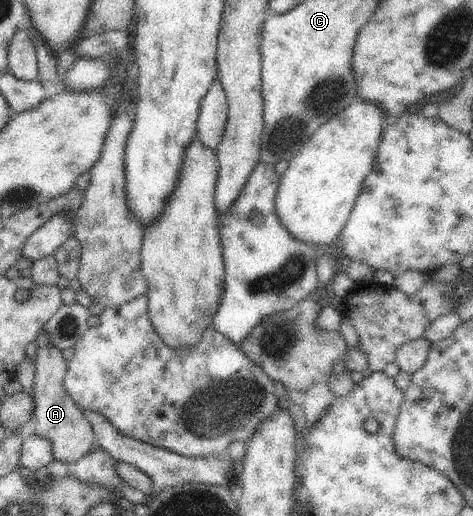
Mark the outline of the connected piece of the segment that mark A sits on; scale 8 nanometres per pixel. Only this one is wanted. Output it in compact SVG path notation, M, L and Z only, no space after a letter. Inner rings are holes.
M45 327L40 333L37 333L34 342L37 344L35 356L37 359L34 360L34 385L31 390L35 405L33 421L36 427L34 434L50 438L53 443L54 460L70 465L91 451L94 434L91 425L63 388L62 382L66 373L67 361L61 355L62 350L55 345L50 345L50 336Z

